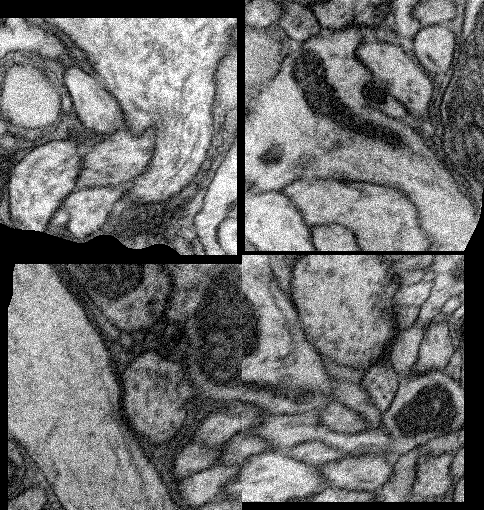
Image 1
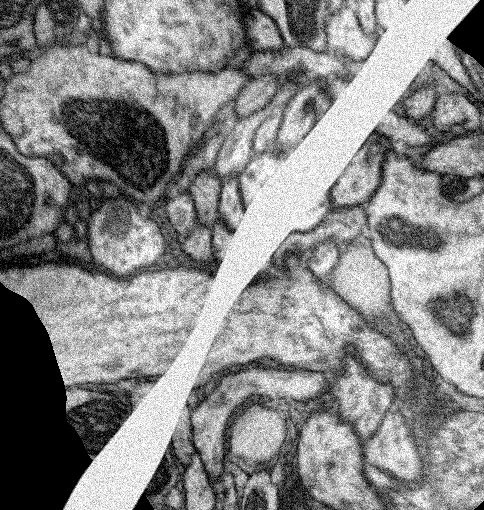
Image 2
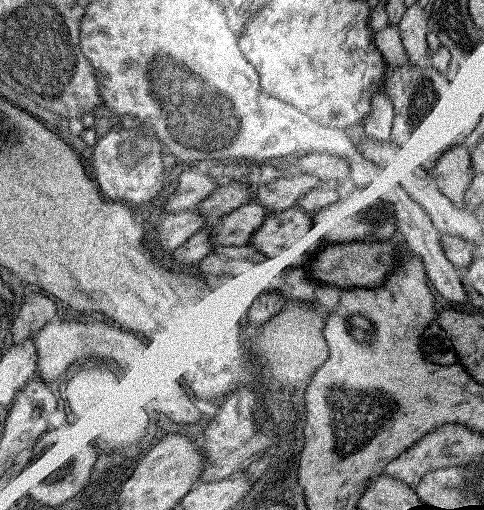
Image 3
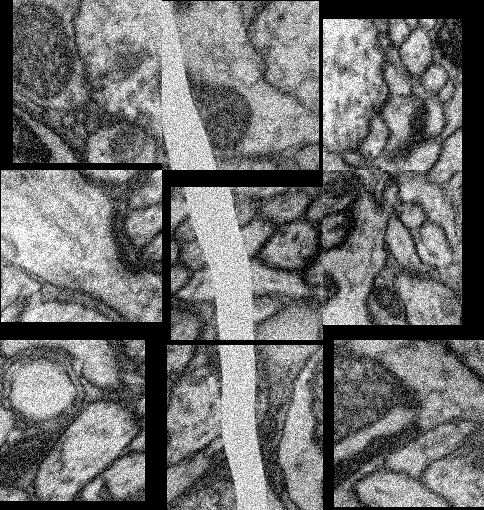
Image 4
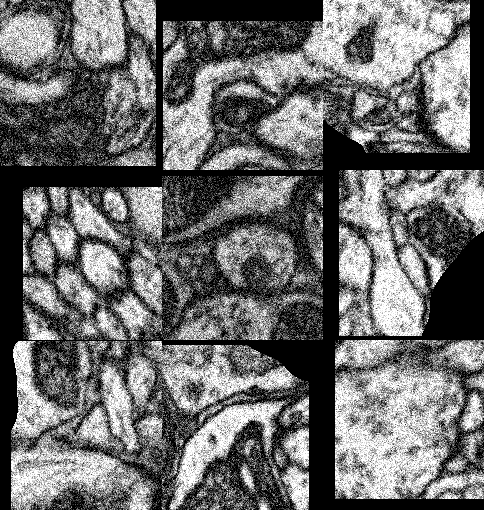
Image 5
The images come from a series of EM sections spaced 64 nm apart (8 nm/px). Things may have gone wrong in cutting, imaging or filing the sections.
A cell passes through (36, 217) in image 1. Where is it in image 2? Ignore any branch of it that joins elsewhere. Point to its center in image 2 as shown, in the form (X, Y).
(326, 464)

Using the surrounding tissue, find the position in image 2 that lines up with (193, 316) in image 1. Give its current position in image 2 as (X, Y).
(86, 155)

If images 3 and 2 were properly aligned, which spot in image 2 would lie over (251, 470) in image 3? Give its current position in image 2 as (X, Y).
(401, 398)

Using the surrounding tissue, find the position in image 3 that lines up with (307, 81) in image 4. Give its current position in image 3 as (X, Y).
(298, 89)

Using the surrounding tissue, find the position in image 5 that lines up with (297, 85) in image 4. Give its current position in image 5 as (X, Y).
(360, 386)

